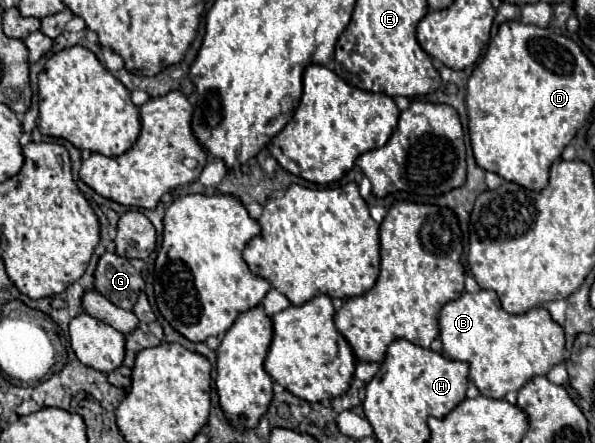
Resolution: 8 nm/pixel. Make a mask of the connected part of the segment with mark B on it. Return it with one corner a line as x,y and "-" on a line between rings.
481,290
475,294
463,292
457,300
447,302
439,312
439,328
443,340
443,354
451,360
469,364
469,380
477,384
479,392
487,398
505,398
507,392
519,390
533,376
547,374
555,364
563,362
565,332
545,308
531,308
525,314
509,314
503,310
499,296
493,290

